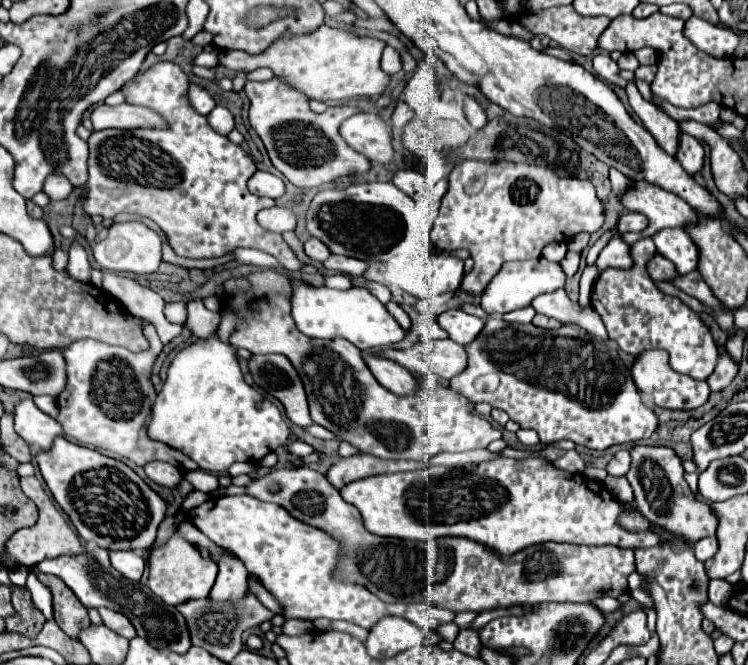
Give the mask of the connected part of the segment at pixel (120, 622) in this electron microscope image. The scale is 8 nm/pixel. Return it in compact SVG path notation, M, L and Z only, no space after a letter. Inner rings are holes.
M98 608L98 612L100 612L102 620L104 620L104 626L108 626L110 630L114 630L116 634L120 634L120 636L124 636L124 638L128 638L128 640L132 640L132 638L136 636L134 626L132 626L130 620L128 620L126 616L122 616L120 612L112 612L112 610L108 610L108 608Z

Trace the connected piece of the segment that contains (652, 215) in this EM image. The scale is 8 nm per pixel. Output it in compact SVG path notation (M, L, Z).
M636 182L636 188L628 192L620 202L626 210L640 212L650 220L644 232L622 234L622 240L626 244L634 244L640 236L654 236L664 228L688 228L698 224L698 214L684 200L648 182Z

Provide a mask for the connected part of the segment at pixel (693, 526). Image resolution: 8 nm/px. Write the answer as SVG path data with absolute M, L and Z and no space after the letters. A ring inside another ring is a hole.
M634 444L630 448L630 470L626 474L628 484L634 490L634 504L640 508L648 520L668 528L670 532L678 532L680 538L686 542L694 544L700 538L714 536L716 526L718 526L718 516L710 508L708 502L696 500L692 490L688 488L684 480L684 466L678 454L672 448L666 446L644 446L644 444Z

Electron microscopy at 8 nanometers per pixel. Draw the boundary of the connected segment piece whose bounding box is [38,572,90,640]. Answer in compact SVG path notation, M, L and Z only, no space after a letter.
M44 572L38 574L38 580L52 590L52 606L56 624L74 640L78 640L80 632L90 626L88 610L72 596L72 590L56 576L48 576Z

